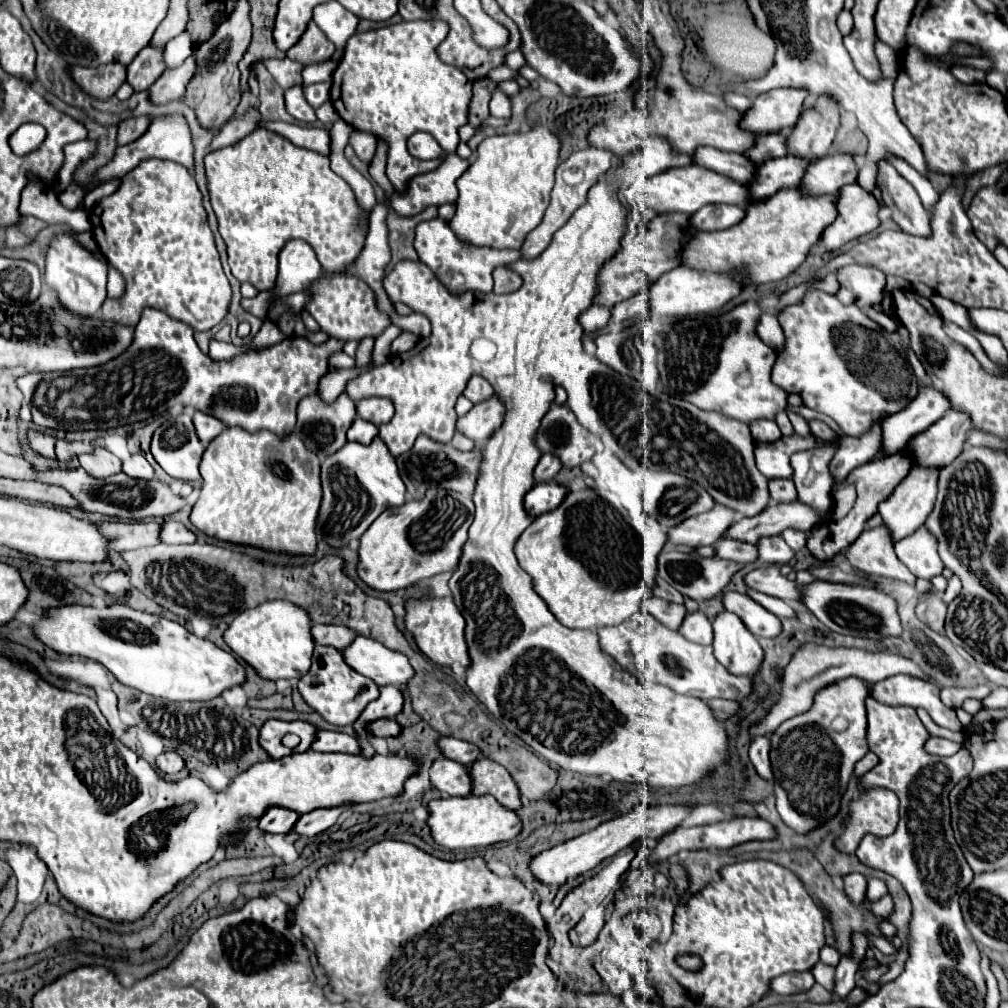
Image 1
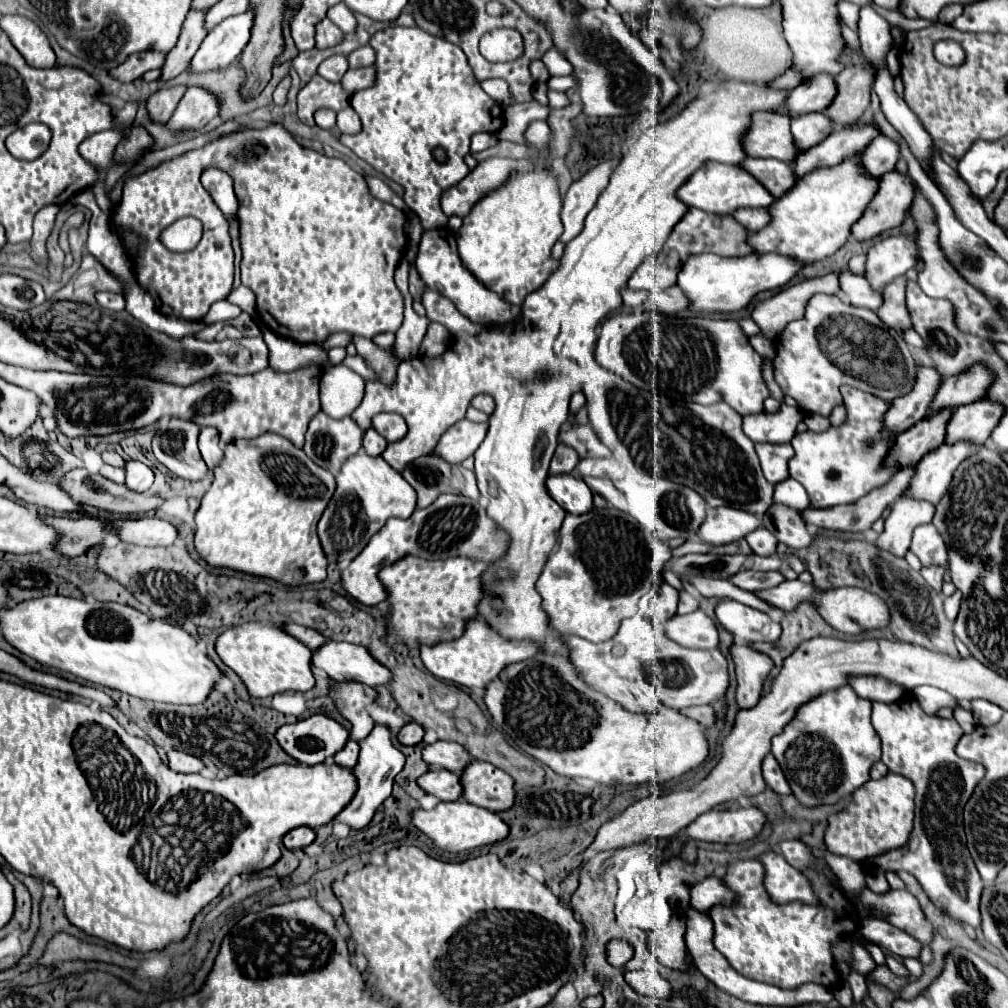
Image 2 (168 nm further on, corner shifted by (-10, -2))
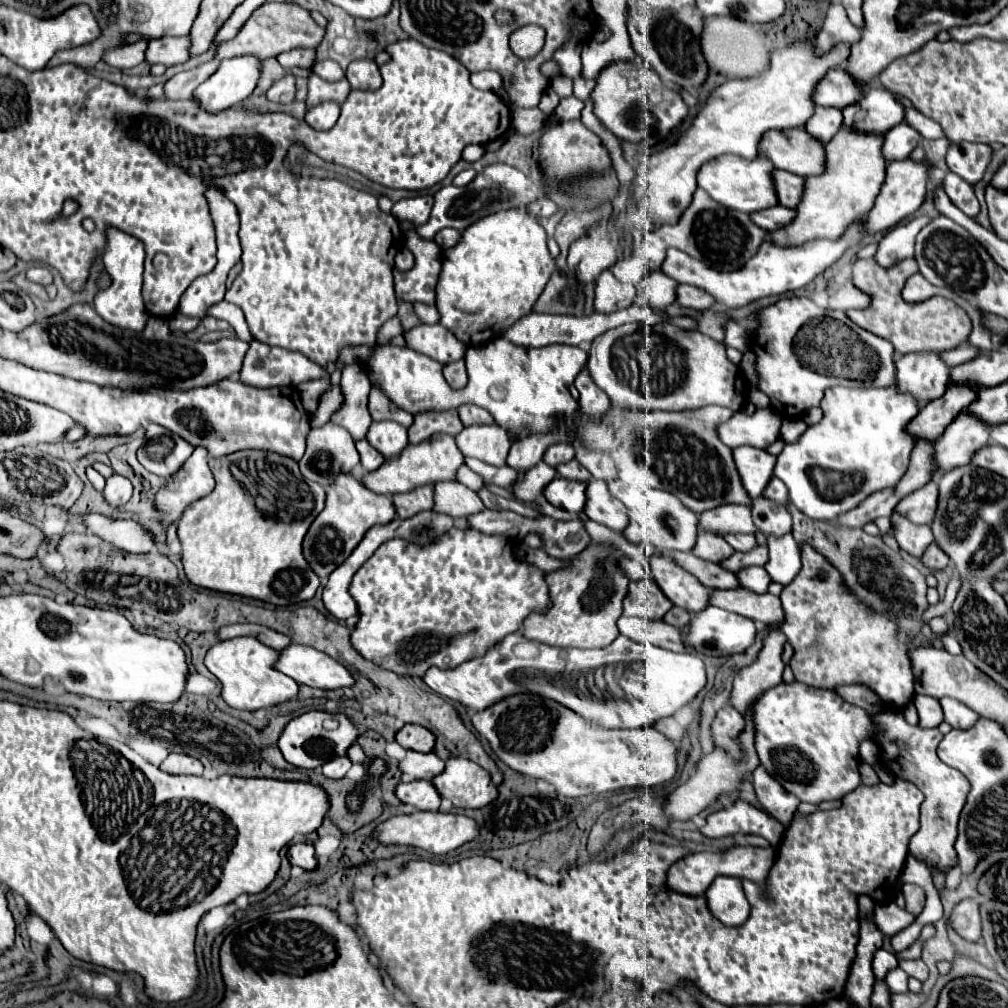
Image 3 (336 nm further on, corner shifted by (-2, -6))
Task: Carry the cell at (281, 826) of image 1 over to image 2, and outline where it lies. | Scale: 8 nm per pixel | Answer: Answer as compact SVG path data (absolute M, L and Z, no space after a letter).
M301 826L301 828L293 828L293 832L287 832L283 836L283 846L293 850L293 848L303 848L303 846L311 844L313 840L315 840L315 830Z

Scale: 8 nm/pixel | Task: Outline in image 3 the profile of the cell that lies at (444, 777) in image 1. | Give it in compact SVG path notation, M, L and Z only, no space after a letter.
M413 780L413 782L401 782L395 788L395 796L403 804L411 804L417 810L431 810L437 812L441 804L439 792L433 788L429 780Z

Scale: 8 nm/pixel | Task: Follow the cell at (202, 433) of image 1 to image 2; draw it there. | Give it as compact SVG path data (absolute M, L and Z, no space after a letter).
M201 428L199 448L201 448L203 460L213 470L223 458L223 444L221 444L221 436L219 436L217 428Z

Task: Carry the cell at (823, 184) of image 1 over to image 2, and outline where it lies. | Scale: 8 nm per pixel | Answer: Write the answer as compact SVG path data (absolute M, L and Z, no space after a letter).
M877 136L869 148L859 152L859 156L863 172L867 176L881 178L885 172L895 168L895 162L899 160L899 146L885 136Z

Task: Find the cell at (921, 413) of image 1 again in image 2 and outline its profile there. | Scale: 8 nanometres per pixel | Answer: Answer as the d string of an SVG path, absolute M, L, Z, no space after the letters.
M975 364L967 372L961 372L951 378L941 380L941 388L937 388L937 396L933 396L933 404L929 404L929 414L937 414L941 410L957 410L959 406L971 404L985 396L985 388L993 382L993 376L987 366Z

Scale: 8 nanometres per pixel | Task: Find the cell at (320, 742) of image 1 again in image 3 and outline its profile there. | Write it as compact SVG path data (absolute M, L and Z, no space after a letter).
M347 756L335 758L335 760L331 760L331 762L327 762L323 766L323 776L327 776L327 778L343 778L349 768L351 768L351 760Z

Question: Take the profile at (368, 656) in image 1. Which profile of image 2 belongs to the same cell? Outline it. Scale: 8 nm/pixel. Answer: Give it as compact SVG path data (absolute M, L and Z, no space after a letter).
M327 642L313 654L313 664L323 668L331 678L345 682L357 680L367 686L389 684L391 672L361 644Z

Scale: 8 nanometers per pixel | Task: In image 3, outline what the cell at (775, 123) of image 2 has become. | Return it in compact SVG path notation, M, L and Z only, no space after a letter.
M805 128L767 132L759 144L759 154L765 154L779 170L803 178L819 176L825 170L825 146Z

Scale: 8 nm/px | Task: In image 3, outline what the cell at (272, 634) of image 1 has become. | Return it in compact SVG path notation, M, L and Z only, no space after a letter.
M241 636L241 638L217 642L207 652L205 666L221 682L221 698L231 708L255 712L261 708L269 708L269 706L287 702L295 698L299 692L299 684L293 678L273 670L273 664L277 662L277 658L279 658L277 650L261 644L259 640L251 636Z

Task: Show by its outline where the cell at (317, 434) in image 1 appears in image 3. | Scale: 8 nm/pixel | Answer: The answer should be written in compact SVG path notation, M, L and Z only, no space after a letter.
M327 422L321 428L313 428L307 436L307 452L299 462L299 470L307 480L313 480L327 488L339 474L349 474L359 464L359 452L355 448L355 440L345 432L345 428Z

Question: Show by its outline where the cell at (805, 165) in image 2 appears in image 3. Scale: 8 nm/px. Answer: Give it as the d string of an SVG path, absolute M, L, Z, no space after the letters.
M871 84L863 98L843 108L843 122L861 132L887 132L905 118L905 106L881 84Z

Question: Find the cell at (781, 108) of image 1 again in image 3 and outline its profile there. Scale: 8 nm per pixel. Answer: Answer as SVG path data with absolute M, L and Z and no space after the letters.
M831 68L829 74L817 84L815 104L833 106L843 110L849 104L855 104L863 96L865 86L853 80L845 68Z

